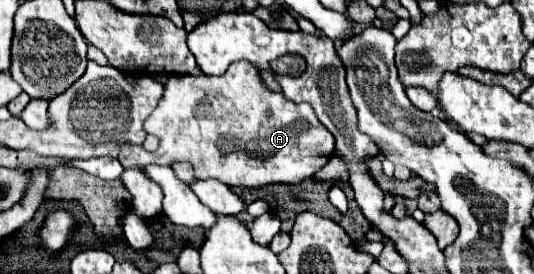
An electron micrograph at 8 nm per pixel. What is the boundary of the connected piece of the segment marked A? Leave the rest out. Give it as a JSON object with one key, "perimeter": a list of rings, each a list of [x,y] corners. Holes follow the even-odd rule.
{"perimeter":[[[235,62],[223,76],[171,76],[165,82],[163,98],[155,114],[147,120],[147,130],[159,138],[159,150],[147,152],[139,148],[123,148],[119,162],[123,168],[147,166],[147,164],[173,164],[179,160],[189,162],[195,168],[197,180],[215,178],[225,186],[261,188],[267,184],[295,184],[311,178],[319,172],[333,154],[335,138],[317,120],[309,104],[295,104],[285,100],[283,94],[275,94],[263,86],[259,70],[245,62]],[[323,144],[331,146],[331,152],[323,152]]]}

